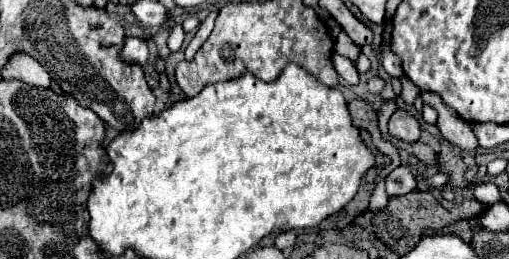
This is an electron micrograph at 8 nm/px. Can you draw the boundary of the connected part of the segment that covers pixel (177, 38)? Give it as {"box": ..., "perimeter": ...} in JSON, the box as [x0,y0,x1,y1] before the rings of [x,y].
{"box":[167,23,183,51],"perimeter":[[[177,23],[177,25],[173,25],[171,27],[171,31],[169,31],[169,39],[167,39],[167,45],[169,45],[169,49],[171,51],[177,51],[179,47],[181,47],[181,43],[183,43],[183,27],[181,27],[181,23]]]}

